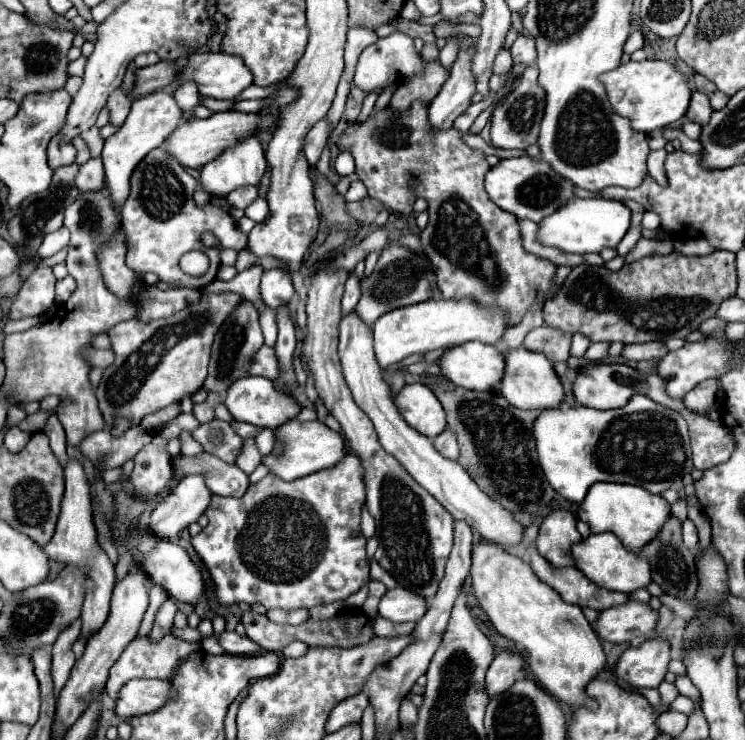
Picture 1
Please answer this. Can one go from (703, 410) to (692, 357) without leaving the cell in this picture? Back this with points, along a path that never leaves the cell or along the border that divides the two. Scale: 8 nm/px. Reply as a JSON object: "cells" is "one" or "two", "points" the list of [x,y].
{"cells":"two","points":[[682,401],[697,384],[711,378],[718,379]]}

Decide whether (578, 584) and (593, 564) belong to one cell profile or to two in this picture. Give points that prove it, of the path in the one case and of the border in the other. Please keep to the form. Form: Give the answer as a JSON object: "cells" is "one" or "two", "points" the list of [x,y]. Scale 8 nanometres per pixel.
{"cells":"two","points":[[577,567],[589,580],[598,584],[601,588],[630,595]]}

